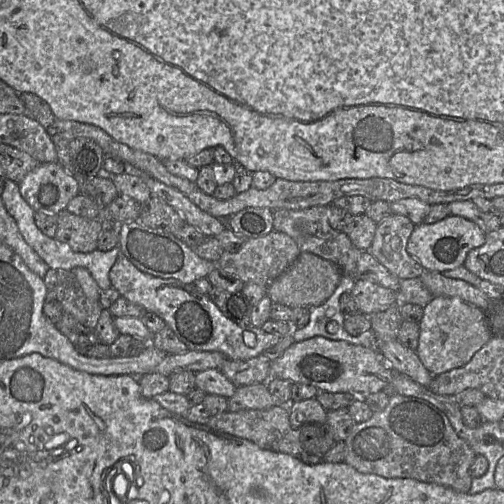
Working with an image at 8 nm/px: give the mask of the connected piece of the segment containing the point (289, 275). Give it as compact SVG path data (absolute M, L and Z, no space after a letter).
M302 252L266 289L272 303L289 308L320 306L333 294L342 279L340 269L331 261L315 254Z

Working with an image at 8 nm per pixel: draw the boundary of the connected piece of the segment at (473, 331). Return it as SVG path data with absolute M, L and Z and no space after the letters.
M435 297L423 308L415 352L425 368L437 376L467 364L489 340L482 309L459 297Z

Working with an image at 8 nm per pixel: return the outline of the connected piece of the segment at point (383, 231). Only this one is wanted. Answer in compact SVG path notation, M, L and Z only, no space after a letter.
M392 213L377 224L375 236L369 249L375 259L399 279L418 278L424 272L421 264L406 250L414 228L415 225L408 217Z

